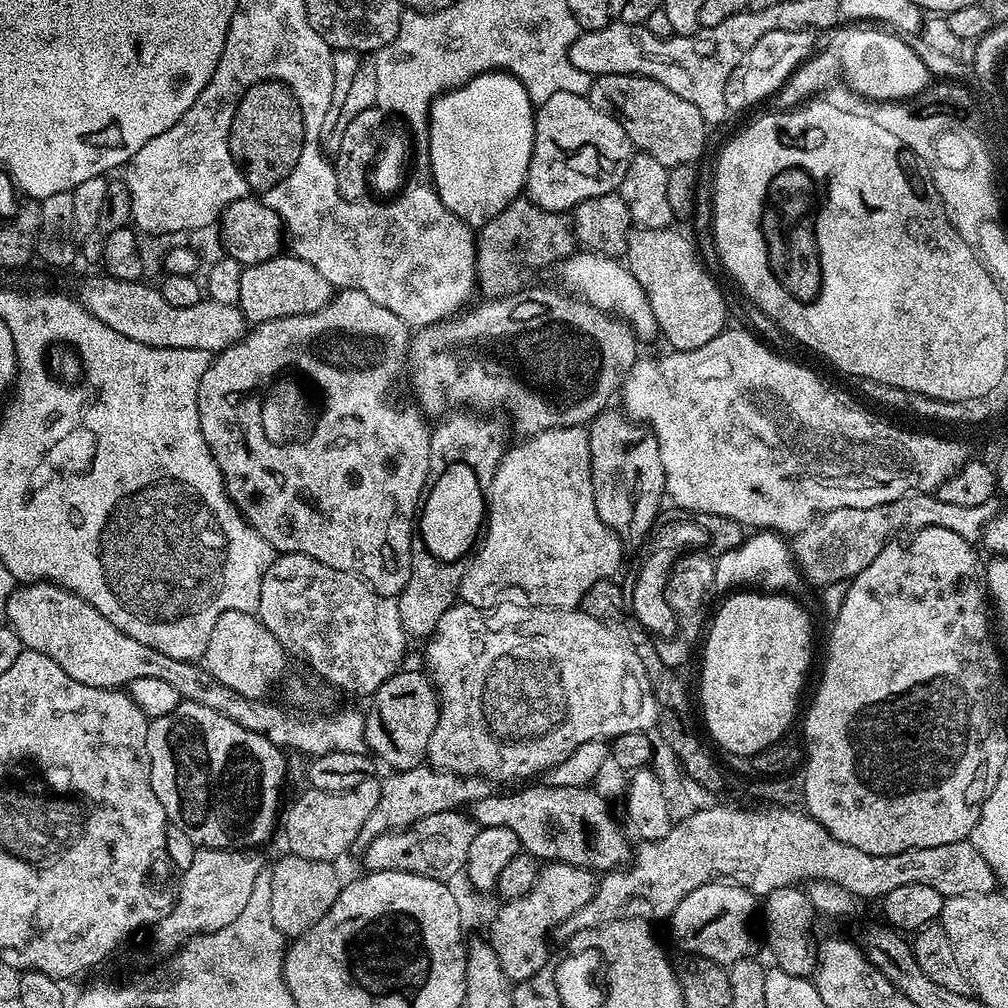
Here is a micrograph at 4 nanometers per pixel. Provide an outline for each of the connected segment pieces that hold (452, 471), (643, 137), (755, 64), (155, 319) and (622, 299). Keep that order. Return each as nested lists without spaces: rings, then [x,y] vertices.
[[[464,460],[448,463],[444,468],[440,479],[436,481],[430,494],[423,499],[422,507],[418,516],[418,536],[421,545],[428,552],[434,554],[441,563],[457,563],[468,550],[473,549],[481,531],[486,514],[486,496],[475,470]]]
[[[606,74],[593,79],[592,92],[600,92],[605,100],[603,103],[614,110],[620,125],[632,140],[633,149],[658,158],[662,166],[672,169],[679,164],[695,165],[696,159],[703,154],[709,125],[705,124],[702,114],[698,114],[698,106],[690,106],[686,98],[678,98],[678,94],[666,90],[662,82],[645,76]]]
[[[802,29],[774,30],[758,38],[758,42],[754,42],[750,54],[746,54],[746,58],[736,69],[736,74],[729,83],[728,94],[724,98],[729,113],[736,114],[743,108],[766,99],[767,96],[768,99],[775,97],[780,88],[791,78],[795,69],[813,55],[817,47],[816,36],[815,31]]]
[[[99,274],[80,284],[78,301],[90,314],[106,322],[112,330],[126,334],[134,342],[155,348],[186,348],[206,350],[219,354],[244,337],[246,321],[235,304],[223,304],[207,298],[194,302],[194,306],[170,306],[162,298],[159,287],[145,282],[115,280],[113,276]]]
[[[577,250],[562,261],[564,268],[564,284],[573,297],[585,300],[603,312],[611,312],[613,316],[624,321],[641,341],[656,338],[659,335],[657,320],[650,309],[649,300],[638,286],[634,274],[619,259],[611,256],[600,256],[596,252]]]

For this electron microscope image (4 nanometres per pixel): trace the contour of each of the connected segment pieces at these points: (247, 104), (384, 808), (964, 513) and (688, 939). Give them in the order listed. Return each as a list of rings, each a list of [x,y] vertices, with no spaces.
[[[270,76],[256,77],[241,89],[236,103],[232,104],[234,132],[230,144],[260,144],[260,156],[268,156],[268,160],[276,160],[276,164],[280,164],[284,144],[288,144],[288,140],[296,140],[296,144],[300,144],[300,156],[296,156],[296,165],[299,165],[306,140],[298,116],[298,100],[300,98],[290,98],[290,86],[270,84]]]
[[[421,766],[419,768],[411,768],[410,770],[406,770],[405,772],[392,772],[389,775],[389,780],[386,779],[381,783],[380,786],[380,797],[378,798],[378,806],[374,806],[374,814],[370,814],[370,818],[366,818],[366,826],[362,826],[362,834],[358,834],[358,838],[356,839],[356,844],[360,846],[366,846],[369,844],[371,840],[374,838],[378,838],[378,834],[382,834],[383,832],[394,832],[397,828],[409,828],[411,824],[414,822],[418,822],[422,818],[426,818],[430,814],[438,814],[439,812],[450,812],[453,810],[461,809],[465,804],[465,806],[471,806],[475,803],[476,800],[486,798],[490,793],[490,784],[489,781],[485,780],[483,777],[478,776],[457,776],[454,772],[442,772],[431,766]]]
[[[910,492],[882,506],[835,508],[817,515],[812,523],[806,526],[806,530],[795,533],[790,547],[796,558],[796,566],[809,585],[848,582],[853,576],[866,570],[866,566],[870,566],[874,558],[878,558],[878,554],[895,537],[892,536],[895,532],[945,528],[954,530],[954,534],[969,542],[979,541],[984,535],[984,528],[996,517],[996,503],[995,499],[990,499],[982,506],[954,506],[951,502],[942,502],[934,494]]]
[[[713,882],[698,886],[672,912],[672,936],[692,956],[701,956],[725,966],[737,964],[752,948],[752,911],[758,908],[757,897],[746,888],[731,882]]]

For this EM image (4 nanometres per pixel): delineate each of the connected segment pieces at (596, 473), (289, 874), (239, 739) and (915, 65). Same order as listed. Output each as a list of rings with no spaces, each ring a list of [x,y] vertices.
[[[612,411],[601,412],[587,429],[595,509],[621,539],[636,542],[655,527],[666,494],[665,470],[652,429],[623,411]]]
[[[284,854],[276,865],[271,865],[270,918],[274,918],[274,926],[278,926],[285,938],[306,934],[314,922],[322,922],[322,918],[326,918],[342,887],[336,867],[330,860],[298,858],[291,854]]]
[[[181,702],[177,708],[170,710],[170,714],[157,716],[149,723],[148,733],[146,734],[146,750],[148,751],[150,778],[154,786],[154,794],[158,794],[158,802],[162,802],[162,806],[166,810],[168,824],[173,828],[182,830],[182,834],[186,834],[186,838],[197,848],[252,850],[257,847],[255,844],[266,843],[271,838],[272,831],[275,828],[277,831],[278,818],[276,822],[276,815],[279,814],[280,816],[282,812],[282,806],[280,810],[280,791],[284,788],[285,753],[262,734],[246,730],[246,726],[242,726],[222,714],[218,714],[218,710],[210,710],[210,706],[198,706],[191,702]]]
[[[844,26],[835,31],[836,46],[840,50],[842,80],[856,94],[872,100],[875,103],[900,102],[902,98],[917,97],[929,87],[932,77],[926,70],[925,63],[922,62],[918,54],[906,45],[903,37],[897,36],[888,30],[877,28],[878,30],[862,30],[860,26]]]

